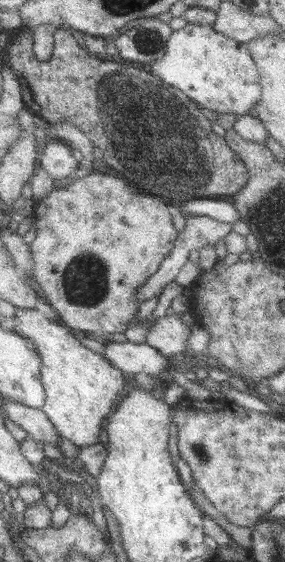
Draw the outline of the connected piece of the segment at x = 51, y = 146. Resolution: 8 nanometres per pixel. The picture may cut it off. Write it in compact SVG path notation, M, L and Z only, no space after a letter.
M57 138L50 139L44 150L41 163L42 167L56 181L74 176L80 166L78 159L74 157L72 146Z

